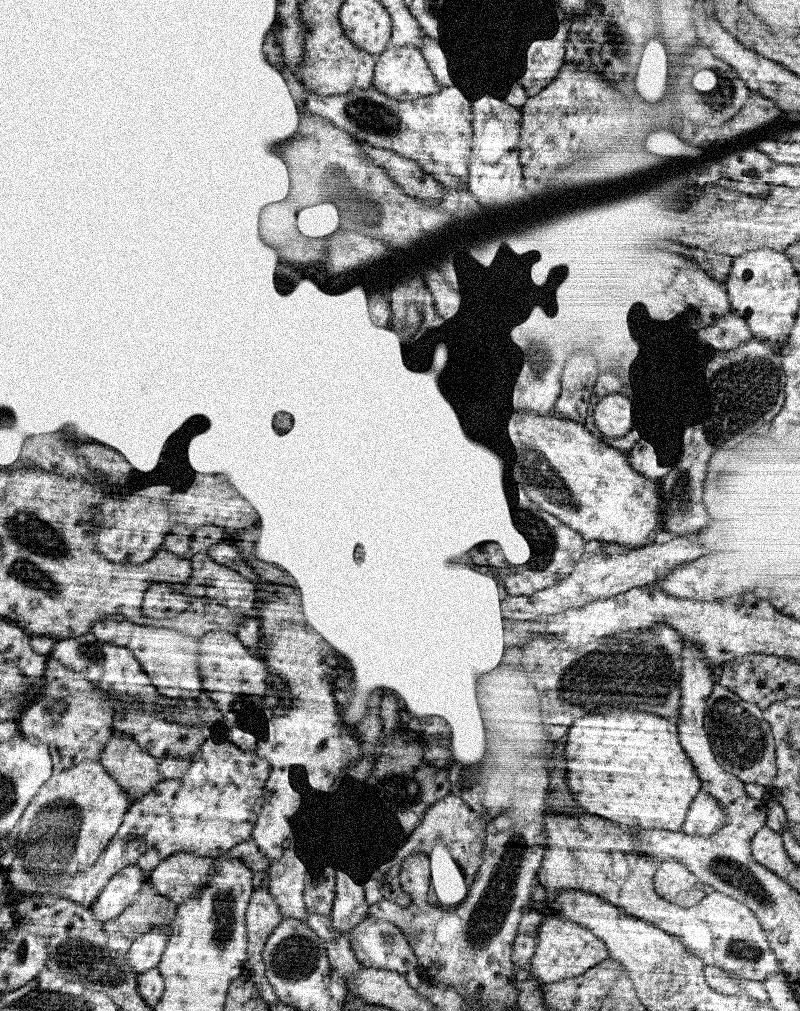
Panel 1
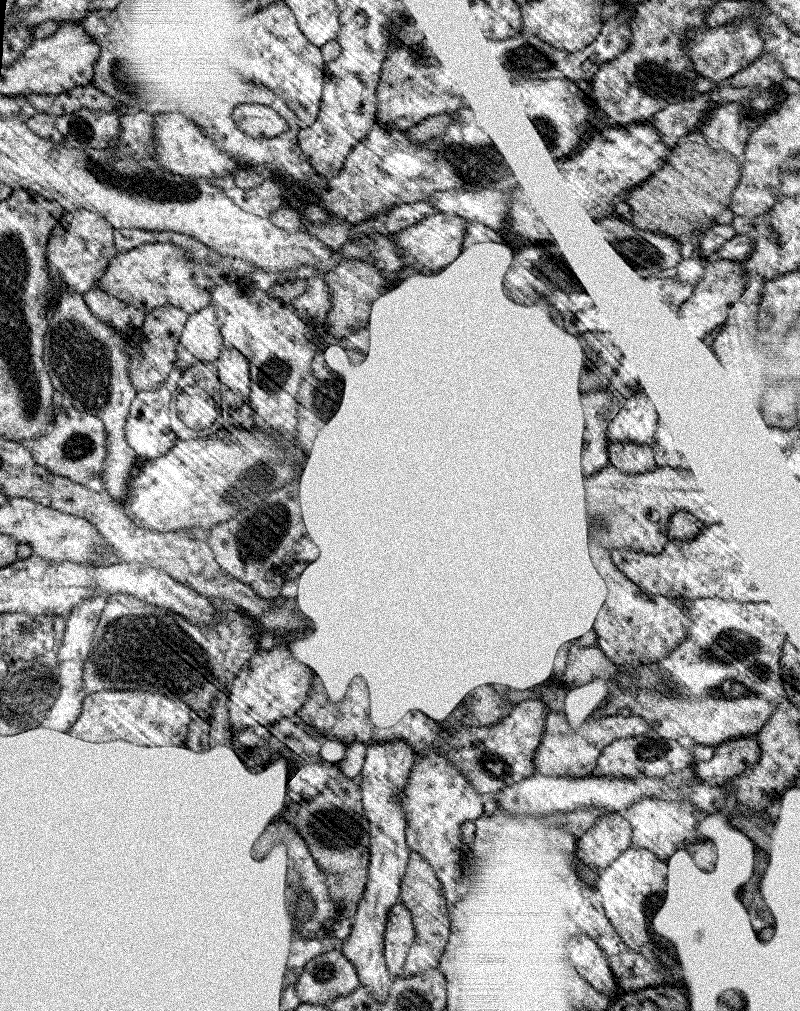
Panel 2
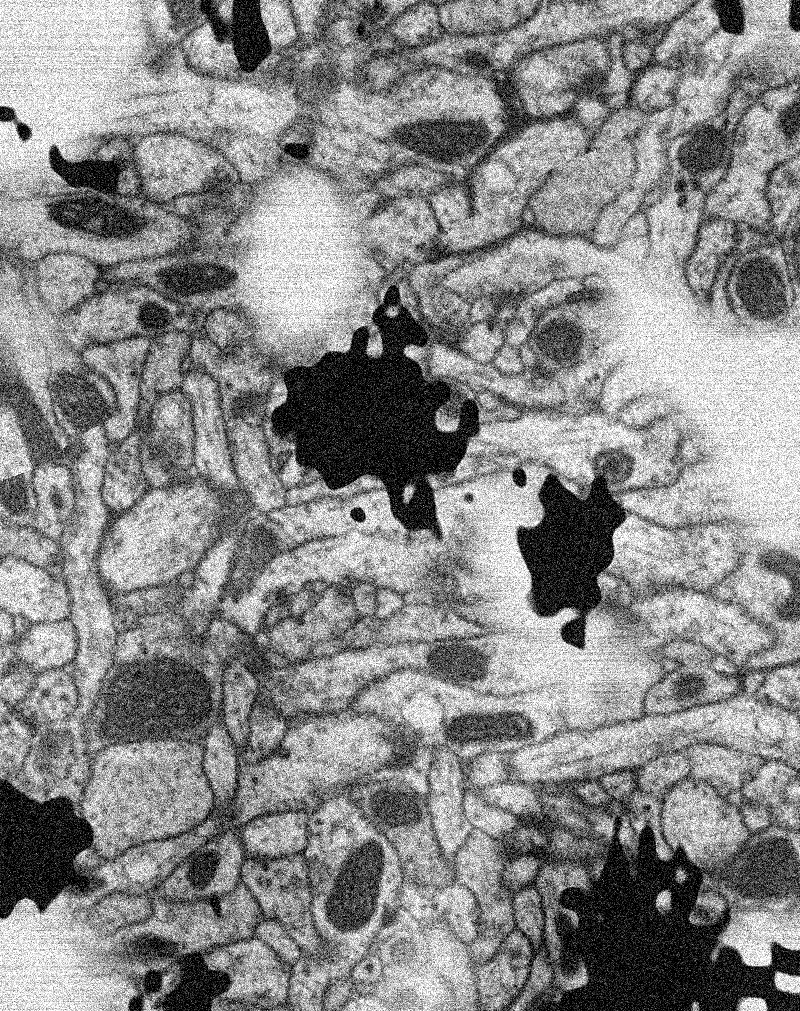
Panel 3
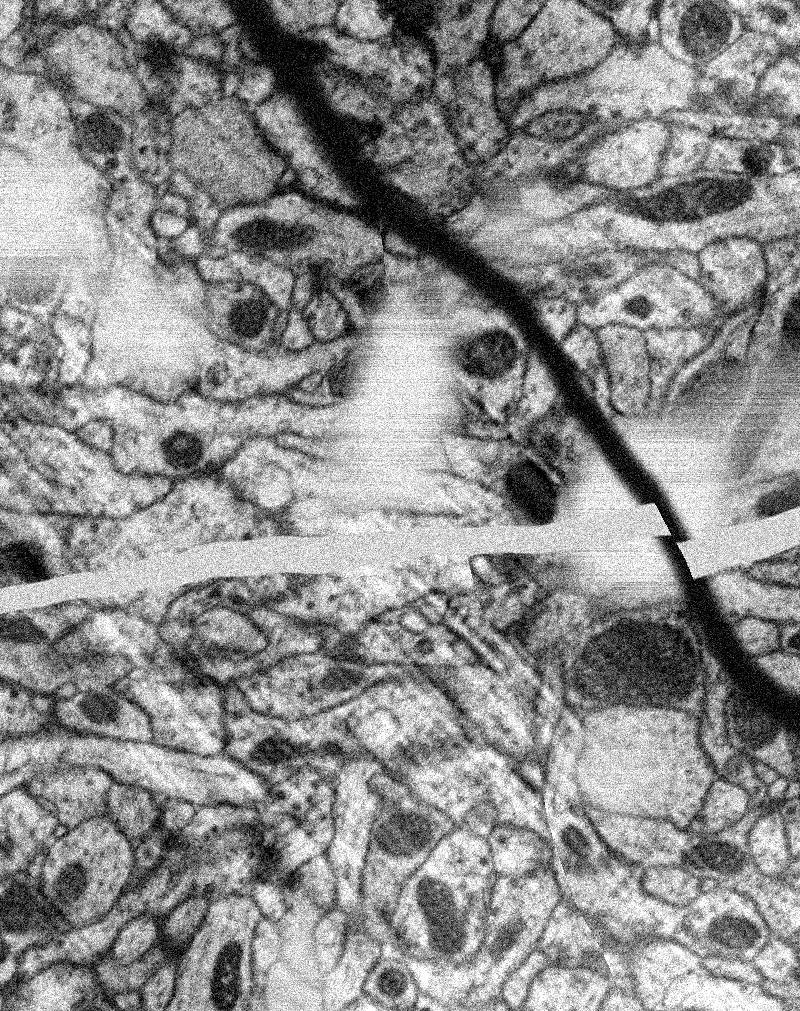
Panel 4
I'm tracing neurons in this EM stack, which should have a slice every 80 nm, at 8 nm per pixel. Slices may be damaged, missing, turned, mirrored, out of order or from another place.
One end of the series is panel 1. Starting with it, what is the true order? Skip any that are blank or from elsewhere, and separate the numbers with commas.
1, 2, 4, 3

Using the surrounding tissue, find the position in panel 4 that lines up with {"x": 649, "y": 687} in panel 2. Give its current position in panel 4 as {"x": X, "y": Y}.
{"x": 109, "y": 643}

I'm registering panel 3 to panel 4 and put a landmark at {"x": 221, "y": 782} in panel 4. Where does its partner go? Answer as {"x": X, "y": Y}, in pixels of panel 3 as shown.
{"x": 575, "y": 756}

